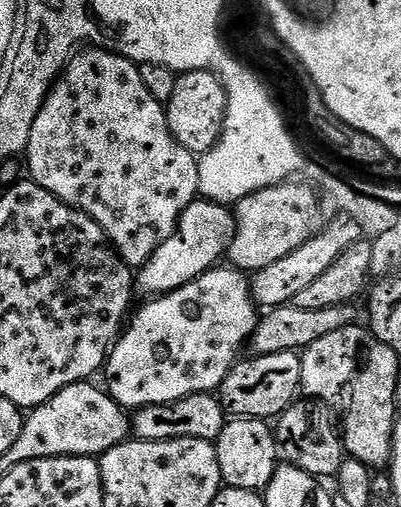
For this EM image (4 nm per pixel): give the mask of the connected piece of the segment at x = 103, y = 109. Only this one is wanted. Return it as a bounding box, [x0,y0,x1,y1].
[24,46,200,270]

